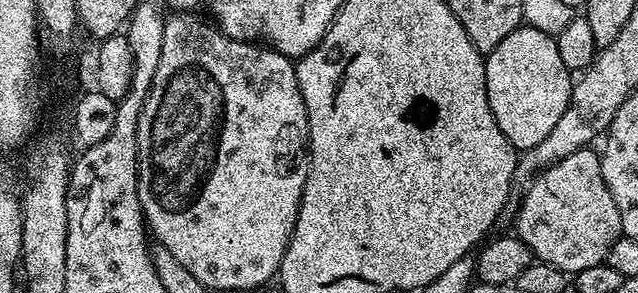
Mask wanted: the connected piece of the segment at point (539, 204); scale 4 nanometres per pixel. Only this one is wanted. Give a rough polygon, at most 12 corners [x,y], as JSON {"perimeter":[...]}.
{"perimeter":[[578,149],[523,188],[514,231],[566,273],[622,238],[599,154]]}

